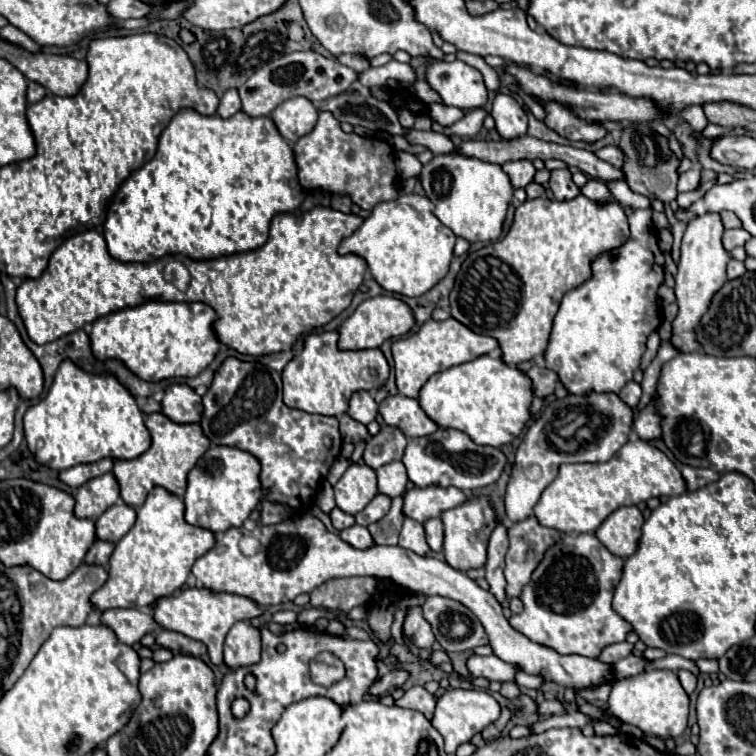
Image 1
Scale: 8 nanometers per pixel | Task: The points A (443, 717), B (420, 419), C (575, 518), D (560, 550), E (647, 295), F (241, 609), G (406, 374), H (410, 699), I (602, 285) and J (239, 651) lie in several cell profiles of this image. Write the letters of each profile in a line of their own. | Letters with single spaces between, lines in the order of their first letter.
A
B
C
D
E I
F
G
H
J

